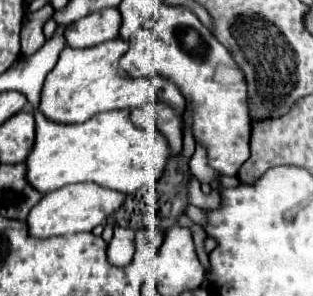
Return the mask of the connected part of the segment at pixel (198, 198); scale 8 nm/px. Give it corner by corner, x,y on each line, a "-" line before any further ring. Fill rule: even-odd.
194,176
190,178
190,184
188,184
188,202
194,204
194,206
198,206
198,208
216,208
218,206
218,204
210,204
206,200
206,196
200,190
200,182

